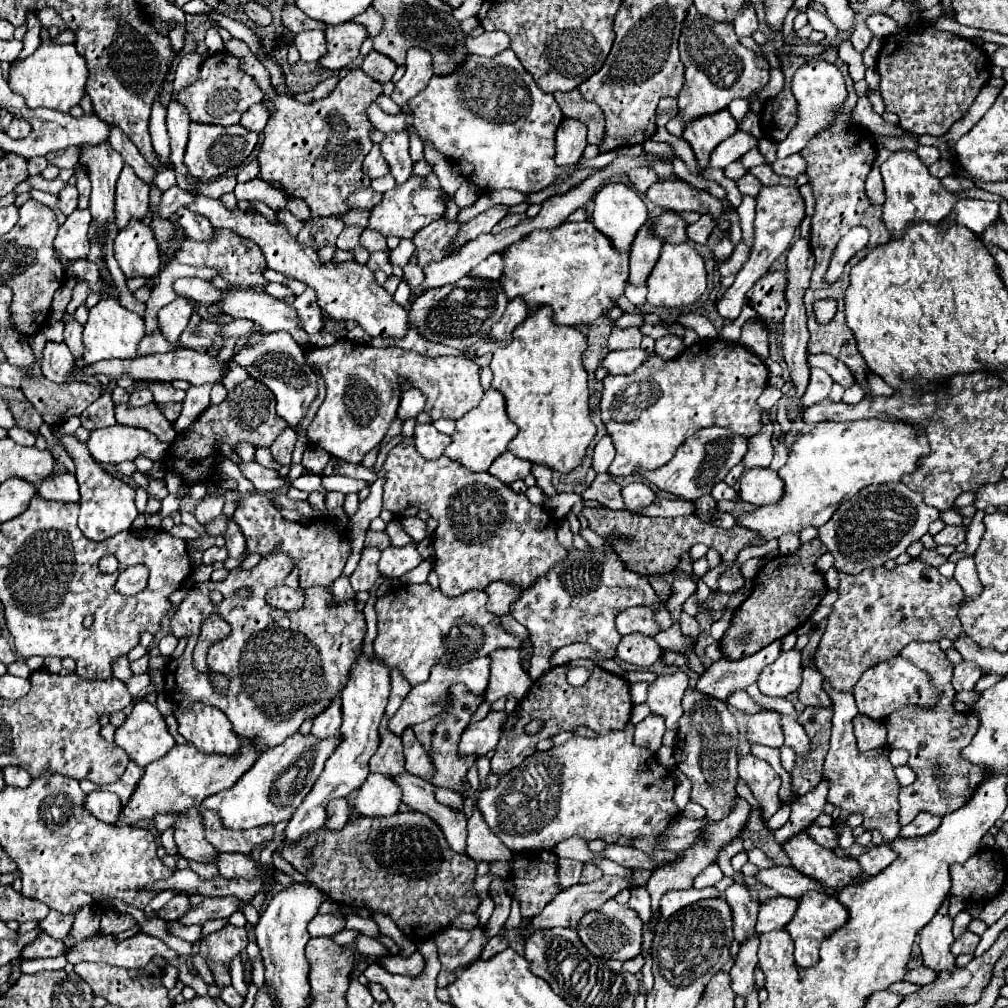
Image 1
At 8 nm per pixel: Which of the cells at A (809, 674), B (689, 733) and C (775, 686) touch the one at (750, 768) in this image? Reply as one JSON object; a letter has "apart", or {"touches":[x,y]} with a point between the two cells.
{"A":"apart","B":{"touches":[738,767]},"C":"apart"}

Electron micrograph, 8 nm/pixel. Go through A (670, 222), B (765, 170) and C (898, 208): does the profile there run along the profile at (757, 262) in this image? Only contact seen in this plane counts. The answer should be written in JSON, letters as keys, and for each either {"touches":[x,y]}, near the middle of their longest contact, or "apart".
{"A":"apart","B":{"touches":[779,184]},"C":"apart"}

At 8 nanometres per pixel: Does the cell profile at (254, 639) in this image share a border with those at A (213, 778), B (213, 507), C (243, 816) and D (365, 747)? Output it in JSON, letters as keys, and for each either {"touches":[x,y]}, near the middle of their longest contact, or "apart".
{"A":{"touches":[253,742]},"B":"apart","C":{"touches":[281,741]},"D":{"touches":[349,670]}}

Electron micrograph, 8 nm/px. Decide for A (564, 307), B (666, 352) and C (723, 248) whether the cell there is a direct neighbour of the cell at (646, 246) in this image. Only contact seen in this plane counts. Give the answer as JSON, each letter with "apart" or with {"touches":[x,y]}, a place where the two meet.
{"A":{"touches":[628,267]},"B":"apart","C":"apart"}

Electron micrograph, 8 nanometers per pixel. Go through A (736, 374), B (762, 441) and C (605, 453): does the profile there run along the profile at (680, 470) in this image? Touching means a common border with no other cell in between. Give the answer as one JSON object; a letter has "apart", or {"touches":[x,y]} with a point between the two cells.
{"A":{"touches":[690,436]},"B":{"touches":[747,450]},"C":"apart"}

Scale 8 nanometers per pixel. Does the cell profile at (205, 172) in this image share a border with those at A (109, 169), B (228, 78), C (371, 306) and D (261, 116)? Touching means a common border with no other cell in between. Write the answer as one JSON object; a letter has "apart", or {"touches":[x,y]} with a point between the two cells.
{"A":"apart","B":{"touches":[215,124]},"C":{"touches":[185,151]},"D":{"touches":[248,128]}}

